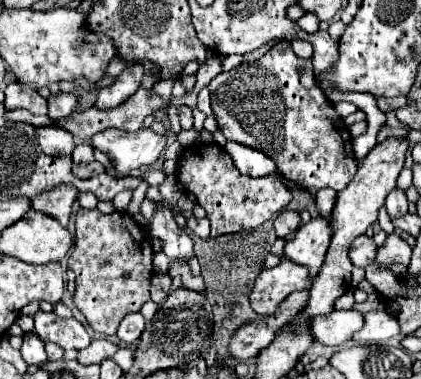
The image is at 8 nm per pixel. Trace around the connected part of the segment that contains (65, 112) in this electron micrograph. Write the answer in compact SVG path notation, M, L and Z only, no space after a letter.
M61 93L57 97L49 97L49 119L59 121L63 117L69 117L75 111L75 97Z

